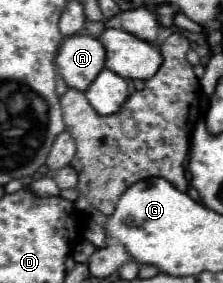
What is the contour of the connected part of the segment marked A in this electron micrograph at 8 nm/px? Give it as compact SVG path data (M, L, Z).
M72 35L62 41L54 63L58 65L58 73L68 87L86 91L104 69L104 47L94 37Z

